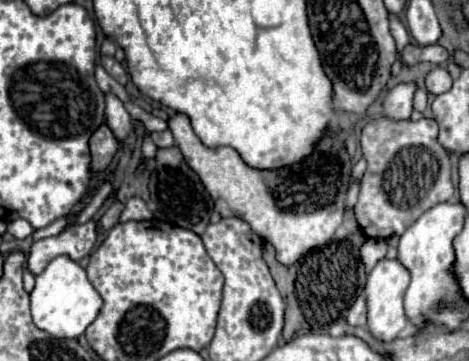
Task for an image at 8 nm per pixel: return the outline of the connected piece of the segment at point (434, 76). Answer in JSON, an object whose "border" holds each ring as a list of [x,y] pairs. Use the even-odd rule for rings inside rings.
{"border":[[[436,67],[428,73],[426,77],[426,89],[432,93],[432,95],[442,95],[446,91],[450,91],[452,87],[452,77],[450,73],[444,69],[444,67]]]}

